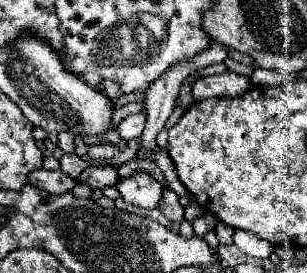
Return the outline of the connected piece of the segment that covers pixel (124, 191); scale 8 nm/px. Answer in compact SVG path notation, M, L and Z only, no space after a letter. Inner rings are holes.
M146 170L134 172L130 178L122 178L115 185L120 196L140 208L156 208L162 196L162 184Z

